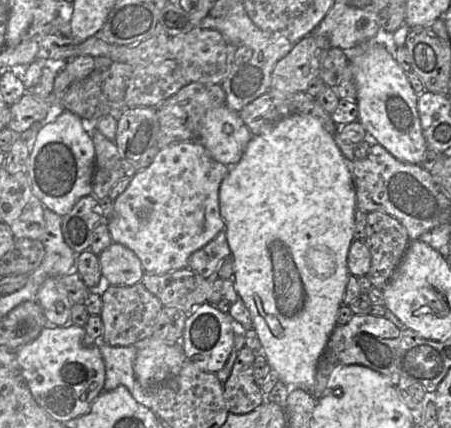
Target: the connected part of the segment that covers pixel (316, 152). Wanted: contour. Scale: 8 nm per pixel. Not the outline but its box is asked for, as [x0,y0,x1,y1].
[219,115,356,389]

